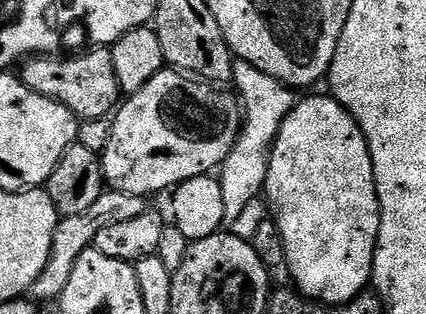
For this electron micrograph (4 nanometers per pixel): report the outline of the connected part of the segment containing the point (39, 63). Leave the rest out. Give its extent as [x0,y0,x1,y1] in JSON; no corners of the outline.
[21,47,120,121]

